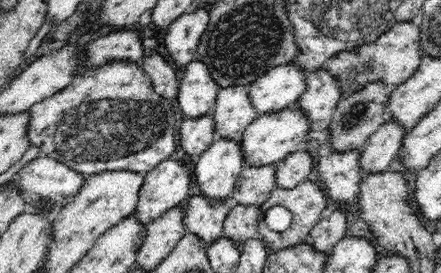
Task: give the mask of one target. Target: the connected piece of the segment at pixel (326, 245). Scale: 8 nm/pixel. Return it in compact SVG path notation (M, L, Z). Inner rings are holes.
M342 206L330 208L327 215L311 229L307 240L321 252L331 252L336 243L347 235L347 211Z

